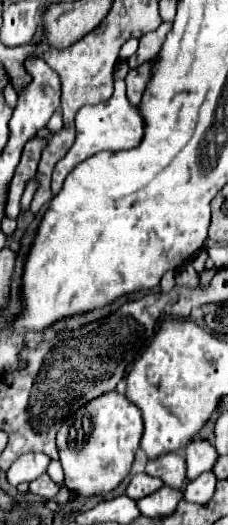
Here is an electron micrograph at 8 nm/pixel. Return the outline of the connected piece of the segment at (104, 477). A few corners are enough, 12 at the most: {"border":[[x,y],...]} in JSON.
{"border":[[117,391],[61,425],[65,487],[107,495],[131,473],[139,409]]}

